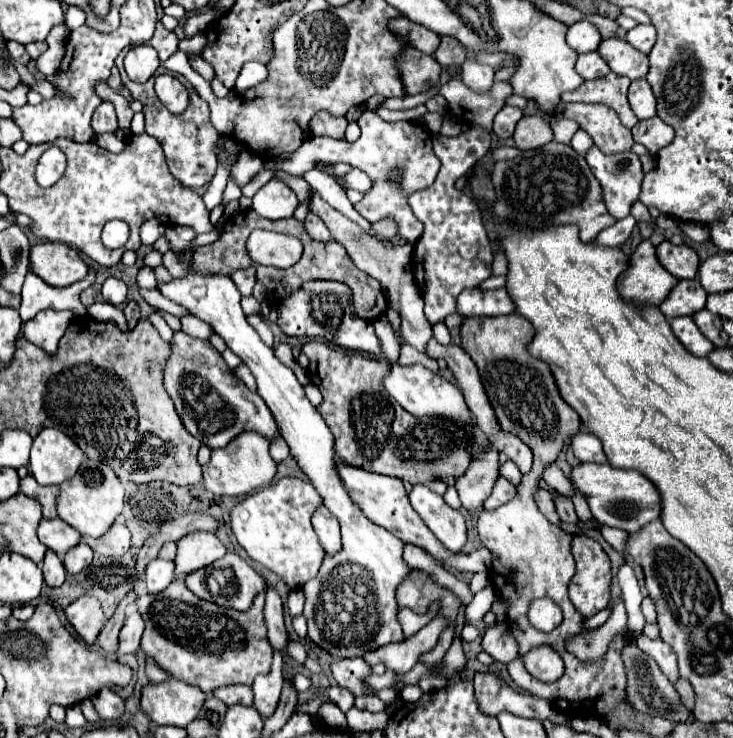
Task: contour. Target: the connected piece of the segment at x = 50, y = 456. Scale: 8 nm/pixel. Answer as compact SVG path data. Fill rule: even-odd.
M44 428L36 438L30 454L30 472L38 484L62 484L76 474L84 452L70 436L56 428Z

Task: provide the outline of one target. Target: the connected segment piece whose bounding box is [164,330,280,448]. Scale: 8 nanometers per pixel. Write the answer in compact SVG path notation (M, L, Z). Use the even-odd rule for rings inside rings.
M182 330L174 334L172 356L164 370L164 386L172 396L186 430L210 448L224 448L242 432L258 432L270 444L280 436L280 428L272 418L272 412L268 412L266 402L232 374L220 352L206 340L192 338Z

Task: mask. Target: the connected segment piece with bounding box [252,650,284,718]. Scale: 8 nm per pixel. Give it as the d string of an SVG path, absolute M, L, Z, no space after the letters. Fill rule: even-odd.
M274 650L274 662L272 662L272 670L270 674L262 674L256 676L252 688L254 688L254 708L260 712L262 718L268 718L278 702L280 702L280 690L284 684L284 676L282 676L282 654L278 650Z

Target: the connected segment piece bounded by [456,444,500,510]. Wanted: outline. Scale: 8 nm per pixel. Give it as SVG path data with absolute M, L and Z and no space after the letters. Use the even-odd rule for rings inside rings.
M486 444L486 452L470 462L464 476L456 480L456 490L460 494L462 508L478 508L486 500L486 492L492 490L498 476L498 450L492 444Z

